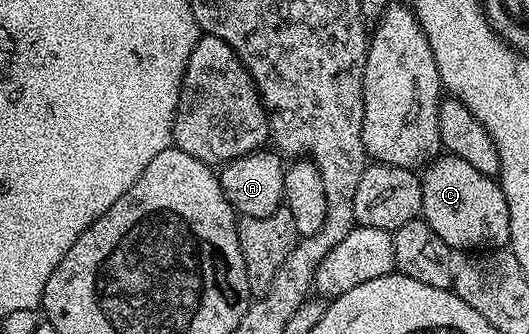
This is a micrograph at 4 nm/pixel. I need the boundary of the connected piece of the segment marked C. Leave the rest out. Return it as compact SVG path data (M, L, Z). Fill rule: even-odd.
M442 153L424 168L421 188L421 215L425 223L431 225L431 229L435 229L435 233L439 233L439 237L443 237L454 252L473 253L478 249L509 247L511 217L507 197L503 197L501 184L494 176L479 173L479 169L471 169L467 161Z

